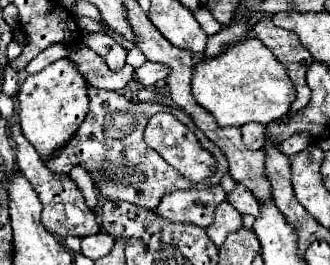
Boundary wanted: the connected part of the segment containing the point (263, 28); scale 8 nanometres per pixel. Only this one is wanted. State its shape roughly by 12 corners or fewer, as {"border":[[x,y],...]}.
{"border":[[266,16],[250,36],[286,66],[296,86],[290,114],[310,100],[308,66],[314,62],[296,34]]}

